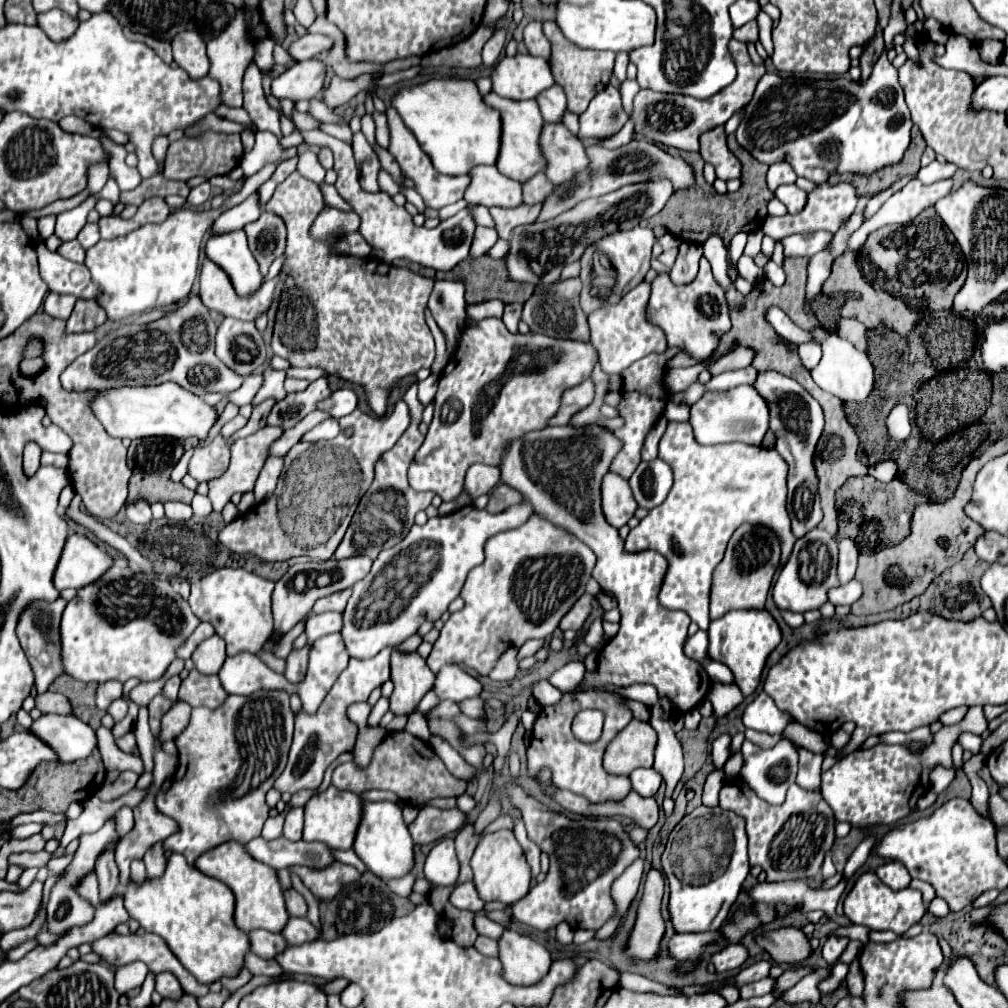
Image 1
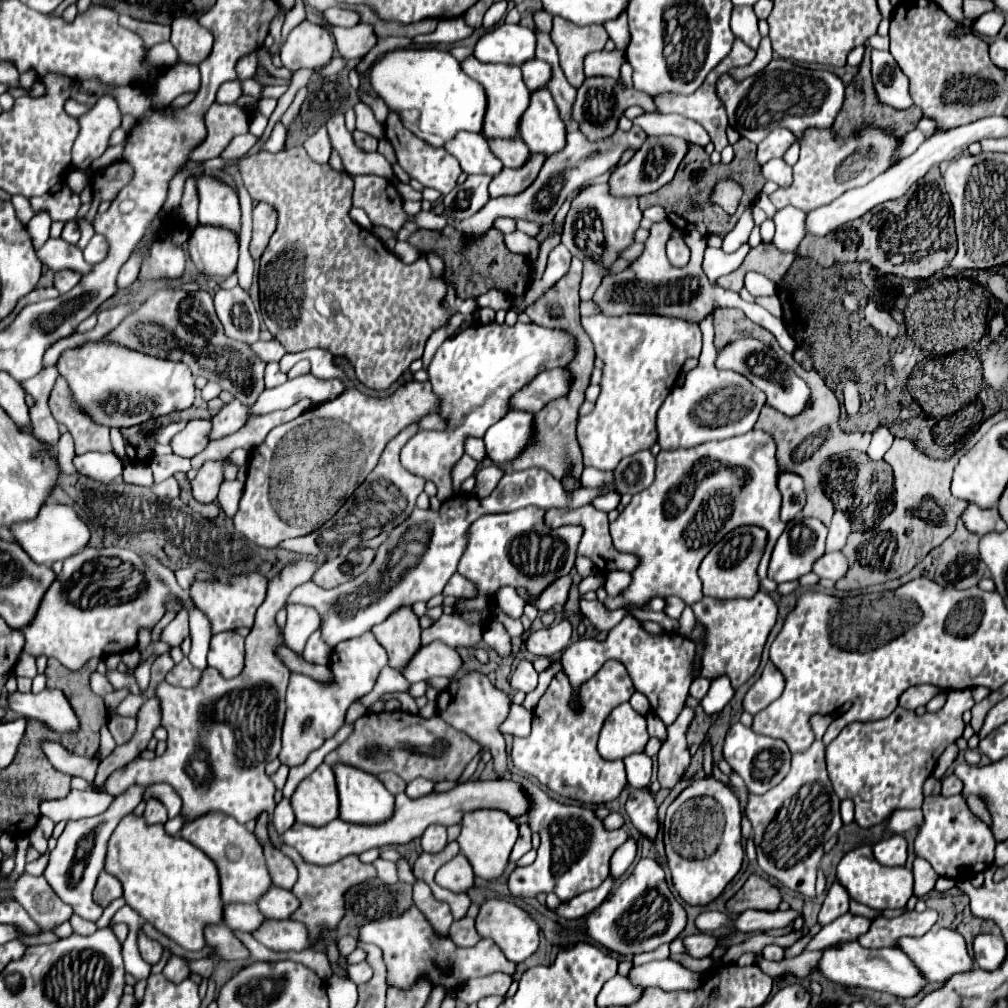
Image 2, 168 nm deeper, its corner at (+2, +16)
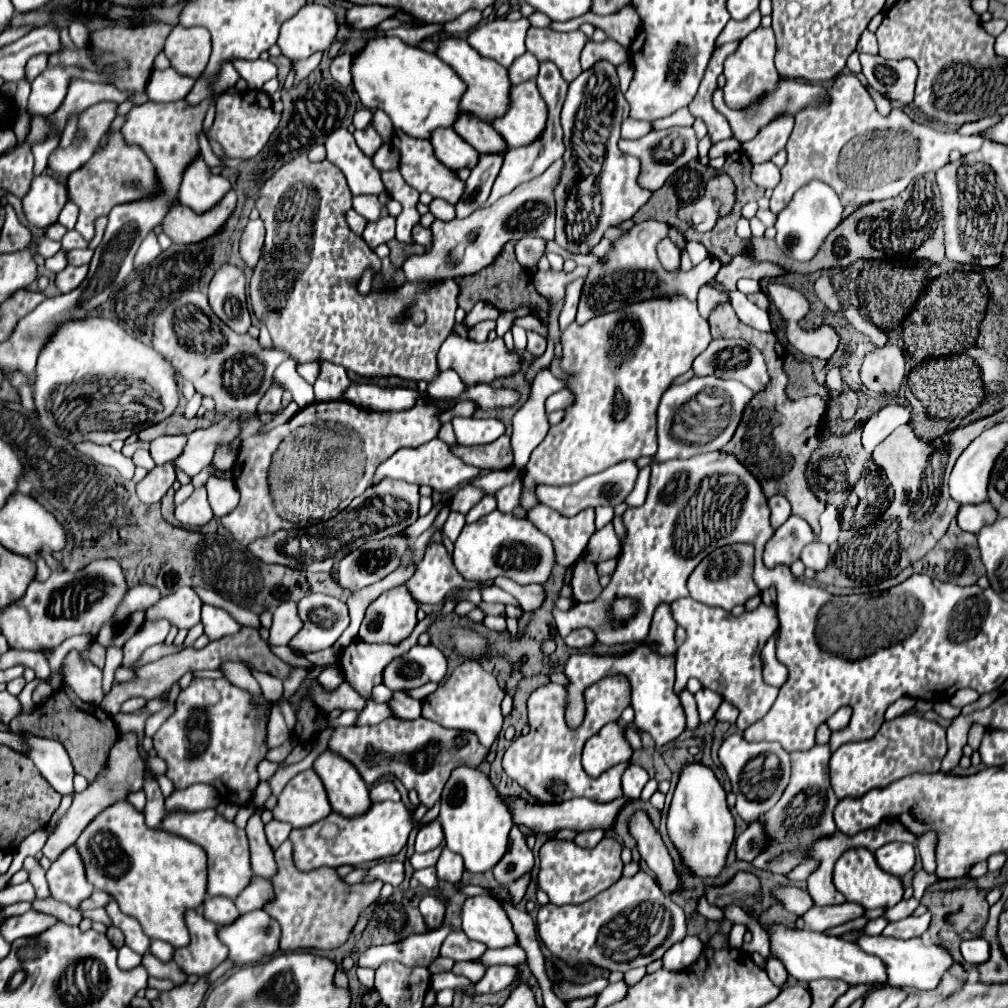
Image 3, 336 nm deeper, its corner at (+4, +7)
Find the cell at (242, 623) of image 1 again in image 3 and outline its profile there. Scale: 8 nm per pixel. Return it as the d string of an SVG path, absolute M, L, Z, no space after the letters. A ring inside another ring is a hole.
M202 605L202 625L204 625L204 633L214 641L214 639L222 639L226 635L234 635L242 625L226 611L214 605Z

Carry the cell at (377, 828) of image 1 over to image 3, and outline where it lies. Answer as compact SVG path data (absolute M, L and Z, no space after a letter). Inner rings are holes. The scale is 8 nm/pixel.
M330 749L314 761L314 771L326 787L334 813L352 819L364 815L372 807L368 785L360 773L356 773L356 769L352 769L342 757L332 755Z

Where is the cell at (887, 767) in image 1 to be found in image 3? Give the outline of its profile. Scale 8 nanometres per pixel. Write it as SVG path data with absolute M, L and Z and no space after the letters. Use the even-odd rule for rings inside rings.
M916 713L886 721L880 731L866 741L844 743L832 753L830 777L838 799L864 797L872 789L884 789L894 781L914 773L936 773L946 753L946 729Z

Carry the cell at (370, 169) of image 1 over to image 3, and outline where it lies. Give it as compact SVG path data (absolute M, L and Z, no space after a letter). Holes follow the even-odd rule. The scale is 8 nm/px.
M366 127L364 131L356 131L356 133L354 133L354 139L356 139L358 147L360 147L368 157L372 157L372 155L380 149L380 145L382 145L378 133L376 133L372 127Z

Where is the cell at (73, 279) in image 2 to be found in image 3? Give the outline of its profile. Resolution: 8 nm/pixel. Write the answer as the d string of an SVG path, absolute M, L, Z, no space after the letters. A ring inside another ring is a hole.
M68 265L64 271L56 273L56 287L60 289L60 293L74 291L84 281L86 273L88 273L88 265L82 265L82 267Z

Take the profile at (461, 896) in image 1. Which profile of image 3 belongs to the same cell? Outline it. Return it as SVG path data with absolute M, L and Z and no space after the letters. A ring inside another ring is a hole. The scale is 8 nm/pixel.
M444 847L438 863L436 863L436 869L438 869L438 879L442 881L448 881L452 885L460 883L462 881L462 875L464 875L464 861L460 855L452 853L450 849Z

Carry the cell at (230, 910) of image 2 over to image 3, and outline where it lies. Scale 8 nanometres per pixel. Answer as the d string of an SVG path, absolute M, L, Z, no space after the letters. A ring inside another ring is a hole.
M208 897L202 909L204 909L204 917L216 923L218 927L232 925L240 917L240 911L236 909L234 901L228 901L226 897Z

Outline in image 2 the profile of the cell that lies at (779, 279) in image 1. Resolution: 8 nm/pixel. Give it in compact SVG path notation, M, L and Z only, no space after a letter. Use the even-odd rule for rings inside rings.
M782 208L774 214L772 220L776 224L772 242L782 252L796 252L796 246L806 236L806 214L798 208Z

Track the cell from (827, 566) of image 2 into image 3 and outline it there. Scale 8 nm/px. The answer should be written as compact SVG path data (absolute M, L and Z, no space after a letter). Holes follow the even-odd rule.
M816 541L816 543L812 543L812 545L808 545L806 549L804 549L804 553L800 555L800 559L802 559L802 563L808 567L808 569L812 569L812 571L824 571L824 567L828 565L828 561L830 561L830 555L828 555L828 547L826 545L820 545L820 541Z

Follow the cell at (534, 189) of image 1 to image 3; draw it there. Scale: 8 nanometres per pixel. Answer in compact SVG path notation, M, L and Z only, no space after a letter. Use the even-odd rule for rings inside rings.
M464 111L460 113L456 125L454 125L456 133L468 141L478 153L482 155L494 155L494 153L504 153L508 149L506 141L502 139L502 135L488 125L480 125L478 121L472 121L472 117L468 117Z

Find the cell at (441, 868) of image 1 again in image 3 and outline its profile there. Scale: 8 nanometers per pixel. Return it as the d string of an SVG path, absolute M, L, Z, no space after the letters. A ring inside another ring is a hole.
M434 819L432 823L424 825L424 827L418 831L418 835L416 835L416 853L426 853L426 851L438 847L442 841L444 841L442 827L440 827L440 823Z

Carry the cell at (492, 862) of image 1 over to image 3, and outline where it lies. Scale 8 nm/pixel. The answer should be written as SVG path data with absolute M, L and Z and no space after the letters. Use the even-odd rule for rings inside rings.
M458 767L456 773L452 773L442 793L438 821L444 829L446 847L458 853L464 859L466 869L474 875L494 869L500 857L504 857L508 851L512 817L508 813L508 807L498 799L498 793L492 787L490 779L478 769Z

